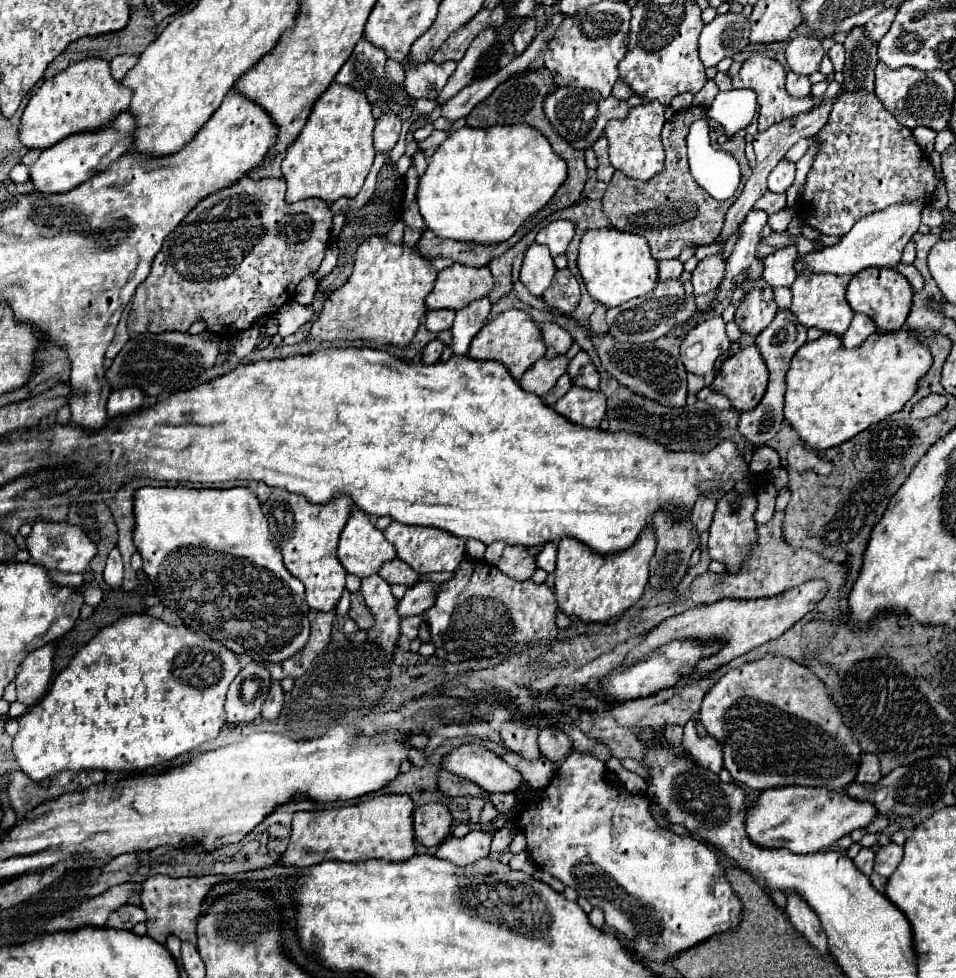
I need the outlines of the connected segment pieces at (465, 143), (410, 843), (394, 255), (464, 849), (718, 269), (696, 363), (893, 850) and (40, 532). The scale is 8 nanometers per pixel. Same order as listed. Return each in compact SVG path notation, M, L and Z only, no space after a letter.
M498 124L486 130L464 126L452 132L428 158L428 168L418 184L416 202L426 226L438 238L474 244L498 244L508 240L526 218L548 204L564 180L566 162L552 152L550 142L538 130L526 128L526 124Z
M376 794L374 798L368 798L366 804L352 804L344 808L298 810L292 816L292 836L282 856L282 862L286 866L314 866L324 860L406 860L416 852L412 810L414 802L408 794Z
M374 236L358 248L352 276L330 294L322 312L312 322L306 340L368 340L404 348L412 342L420 318L426 314L424 298L430 294L434 280L436 272L416 248L390 244Z
M472 830L462 838L448 836L442 844L438 844L434 856L442 860L450 860L458 866L466 866L490 854L490 840L492 834L486 830Z
M720 254L700 260L690 278L694 286L694 294L712 292L718 286L718 280L722 280L722 268L724 268L724 260Z
M710 316L702 320L682 340L680 352L688 372L706 376L714 370L714 362L730 348L730 340L724 332L722 316Z
M886 844L882 846L882 850L876 854L876 864L874 864L874 872L878 872L880 876L888 878L892 876L892 872L896 870L896 866L902 860L902 846L898 844Z
M36 520L32 524L32 532L26 538L26 548L34 564L44 566L46 570L60 570L60 572L82 572L88 566L90 558L96 554L94 542L78 526L66 522L46 522L46 520Z

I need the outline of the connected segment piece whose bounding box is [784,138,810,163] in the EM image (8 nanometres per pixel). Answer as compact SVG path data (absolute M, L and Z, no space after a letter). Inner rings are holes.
M802 138L788 150L784 158L796 163L807 152L809 146L810 138Z

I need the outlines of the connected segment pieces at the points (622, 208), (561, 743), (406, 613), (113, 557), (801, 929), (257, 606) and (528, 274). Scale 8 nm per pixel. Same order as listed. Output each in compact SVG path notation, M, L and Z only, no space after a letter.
M690 106L688 110L680 110L670 120L666 120L666 124L662 128L662 144L666 150L666 162L664 162L666 168L654 180L650 180L650 184L642 184L638 180L626 178L622 172L616 170L608 182L608 190L604 192L604 198L602 198L602 208L604 208L604 214L610 220L612 228L644 236L650 244L650 252L652 252L654 260L678 258L684 248L698 248L698 246L712 244L722 228L726 208L730 208L730 204L734 204L734 200L740 196L746 180L752 174L752 168L744 154L744 138L734 138L726 146L726 150L740 164L740 172L742 172L740 186L738 186L736 194L726 202L718 202L712 196L706 196L706 192L702 192L702 188L698 188L698 184L694 184L690 170L688 170L688 162L686 162L686 132L688 132L690 124L696 120L708 120L712 145L718 148L716 140L718 136L724 134L724 130L720 124L708 118L708 110L704 106Z
M550 728L540 730L538 746L540 746L542 756L546 756L548 760L562 760L566 756L566 752L572 750L570 738L564 732L550 730Z
M420 582L412 588L406 590L402 600L398 600L398 614L400 618L410 618L410 616L420 616L424 614L432 604L434 604L434 582Z
M114 548L110 554L108 554L108 560L106 560L106 568L104 568L104 580L112 586L112 588L118 588L120 582L122 582L122 558L120 558L120 552L118 548Z
M788 896L786 914L788 914L792 926L796 928L796 932L800 936L804 936L808 944L814 944L814 948L818 948L818 952L822 956L828 956L828 946L826 946L824 930L820 926L818 916L810 910L810 906L804 900L800 900L798 896Z
M176 486L176 488L138 488L134 492L134 532L132 532L134 544L142 556L142 570L148 574L148 578L152 580L152 584L156 584L156 594L160 596L160 602L174 612L176 616L182 618L182 622L192 628L192 630L200 630L204 634L208 634L210 638L222 642L226 648L230 648L234 654L246 654L256 662L282 662L294 654L298 654L310 636L310 608L304 602L304 584L300 580L296 580L284 566L282 562L282 554L280 548L276 548L275 539L272 536L268 521L262 510L260 510L260 502L254 496L254 492L250 492L246 486L236 486L236 488L226 488L226 490L216 490L216 488L184 488L184 486Z
M532 244L524 254L520 282L530 290L530 294L542 296L542 292L550 286L554 274L556 266L550 252L546 252L546 246Z

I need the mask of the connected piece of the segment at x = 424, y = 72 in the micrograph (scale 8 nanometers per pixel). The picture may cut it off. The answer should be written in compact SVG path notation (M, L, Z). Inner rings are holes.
M426 62L406 72L404 88L412 98L436 100L442 88L446 86L448 78L454 74L454 70L456 70L456 62L446 62L446 64Z

